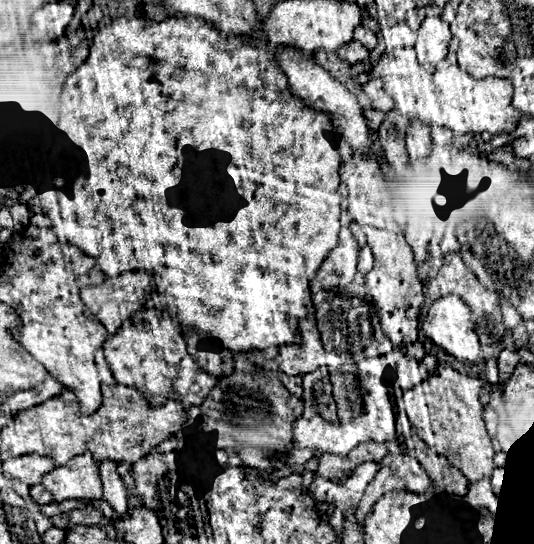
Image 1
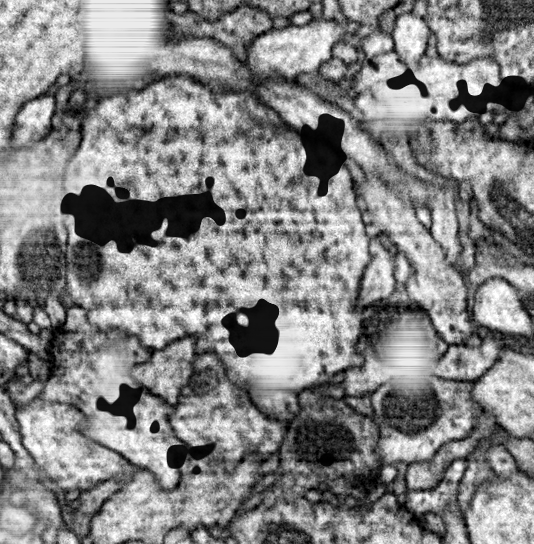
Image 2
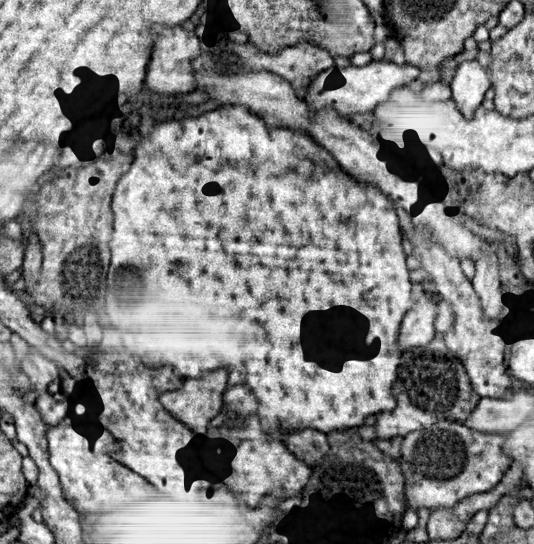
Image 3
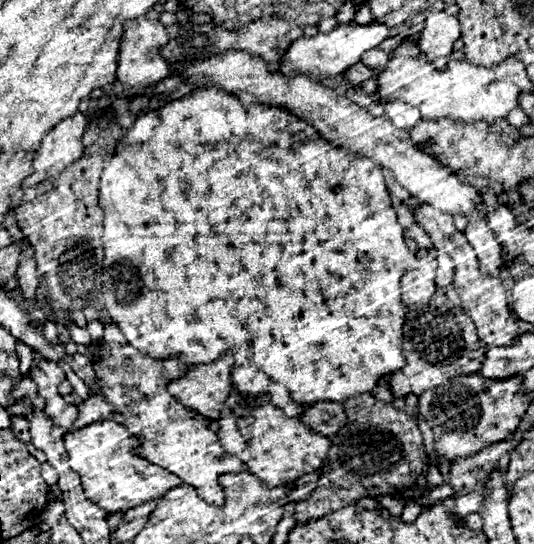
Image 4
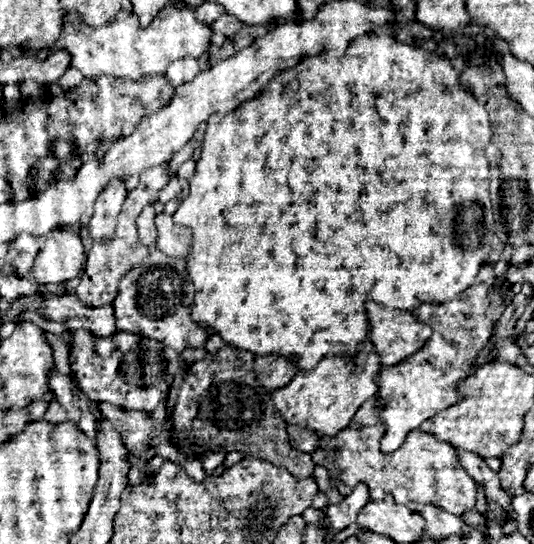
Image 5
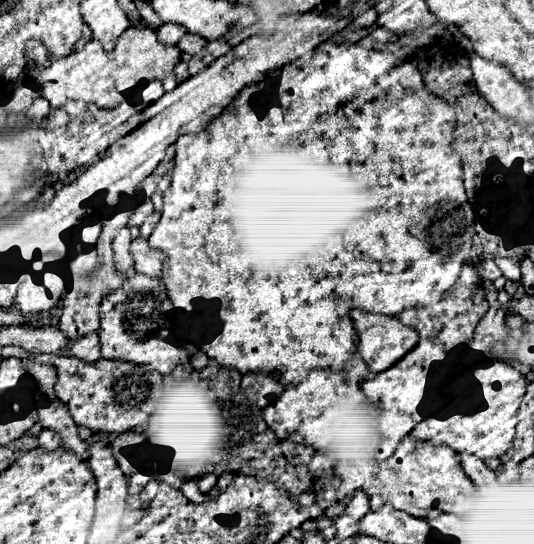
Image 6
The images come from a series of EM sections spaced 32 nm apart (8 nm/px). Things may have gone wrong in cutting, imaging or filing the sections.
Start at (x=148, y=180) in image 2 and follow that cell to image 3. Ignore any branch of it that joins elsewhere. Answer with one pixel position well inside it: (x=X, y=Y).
(x=237, y=245)

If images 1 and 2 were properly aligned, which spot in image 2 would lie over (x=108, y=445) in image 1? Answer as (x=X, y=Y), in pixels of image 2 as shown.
(x=199, y=512)

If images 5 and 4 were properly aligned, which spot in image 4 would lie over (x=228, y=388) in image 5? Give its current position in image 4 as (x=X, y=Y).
(x=373, y=435)

